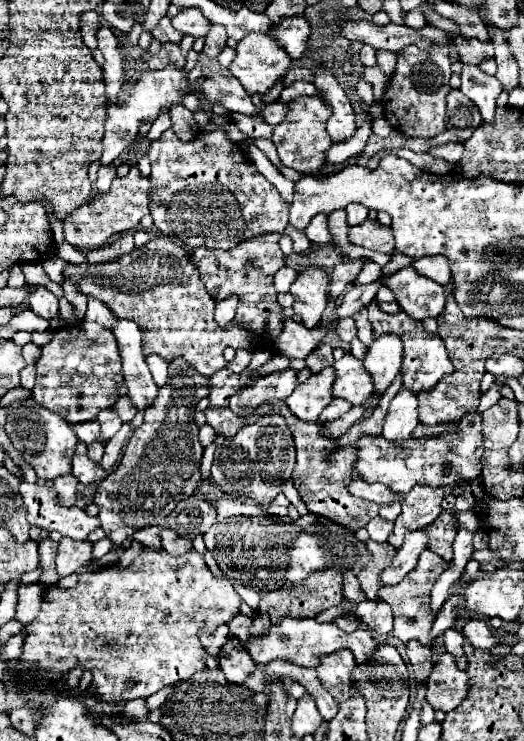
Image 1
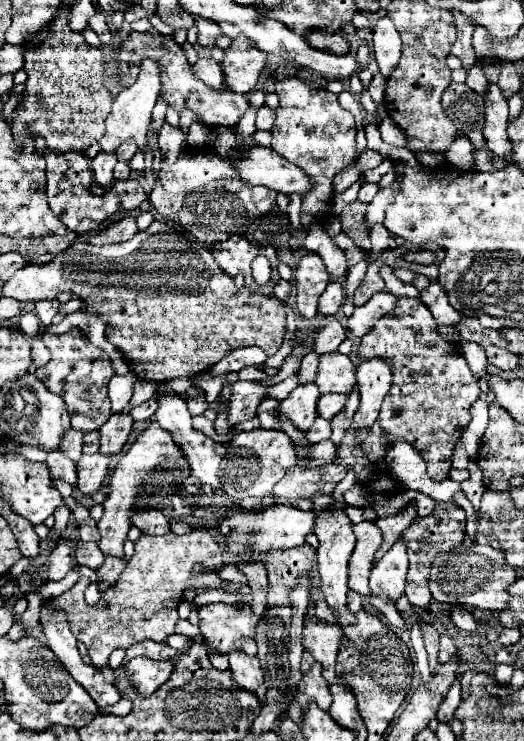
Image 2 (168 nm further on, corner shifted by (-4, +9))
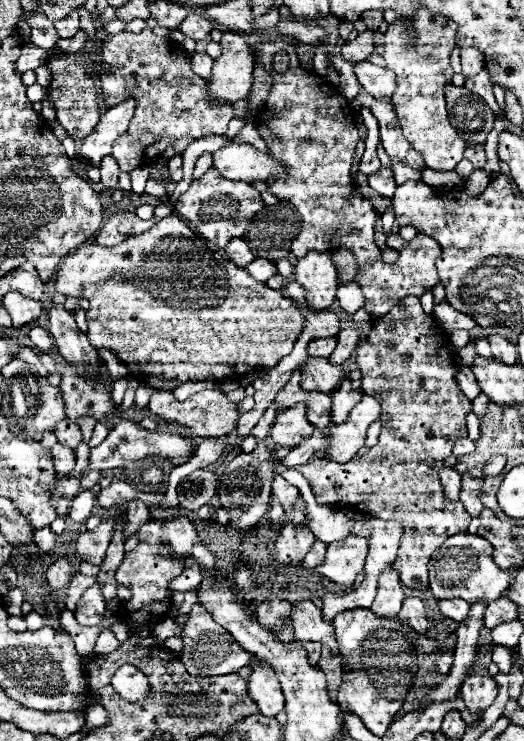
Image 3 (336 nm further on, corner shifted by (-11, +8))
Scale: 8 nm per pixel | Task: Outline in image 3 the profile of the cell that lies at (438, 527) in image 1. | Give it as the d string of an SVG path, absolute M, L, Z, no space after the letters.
M406 296L396 306L392 306L386 316L374 320L370 334L356 350L356 364L362 372L364 392L380 392L378 396L384 408L380 416L382 432L378 444L374 446L376 452L380 452L380 456L376 456L374 450L370 450L370 454L358 452L358 456L346 464L336 464L328 458L316 458L298 468L300 474L310 482L318 504L334 504L342 500L354 506L356 510L370 512L380 520L396 520L404 526L404 536L398 548L398 556L394 560L394 568L400 568L402 584L416 596L424 596L428 592L426 566L432 552L440 548L448 536L466 532L472 522L472 516L460 502L446 500L438 476L442 466L446 466L446 458L452 454L454 442L468 436L466 414L472 412L472 400L464 396L458 382L454 380L458 364L454 364L454 350L448 346L450 344L446 342L444 332L438 328L432 316L422 310L420 300L416 296Z

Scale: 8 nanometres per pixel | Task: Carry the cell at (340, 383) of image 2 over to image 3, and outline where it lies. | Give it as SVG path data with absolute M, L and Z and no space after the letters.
M310 358L302 368L302 388L304 390L316 390L324 394L332 394L340 382L346 376L346 370L342 364L332 364L328 358Z

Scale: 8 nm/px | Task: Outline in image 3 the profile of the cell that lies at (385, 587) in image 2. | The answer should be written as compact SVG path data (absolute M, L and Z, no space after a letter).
M388 568L378 578L378 594L376 594L376 600L372 602L370 610L376 616L392 618L400 612L402 602L404 602L404 588L402 588L398 570Z

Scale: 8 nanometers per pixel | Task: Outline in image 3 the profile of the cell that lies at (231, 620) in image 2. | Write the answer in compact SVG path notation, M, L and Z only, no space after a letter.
M194 604L190 610L190 620L184 624L184 632L182 632L182 642L184 642L184 652L180 654L180 660L184 662L186 670L194 676L232 674L238 672L242 666L250 664L254 658L250 656L250 652L240 648L234 636L230 636L230 632L224 630L200 604Z

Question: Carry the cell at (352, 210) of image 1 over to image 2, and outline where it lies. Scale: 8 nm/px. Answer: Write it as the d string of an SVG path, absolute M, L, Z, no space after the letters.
M363 183L363 187L361 187L361 191L359 191L359 201L363 201L363 203L369 203L373 197L375 197L375 193L379 191L379 185L377 183Z

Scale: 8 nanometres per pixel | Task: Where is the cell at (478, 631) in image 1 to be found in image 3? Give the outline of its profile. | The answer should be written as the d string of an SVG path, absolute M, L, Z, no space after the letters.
M440 600L438 606L444 616L448 616L456 622L464 622L468 616L468 610L470 610L470 604L466 600Z

